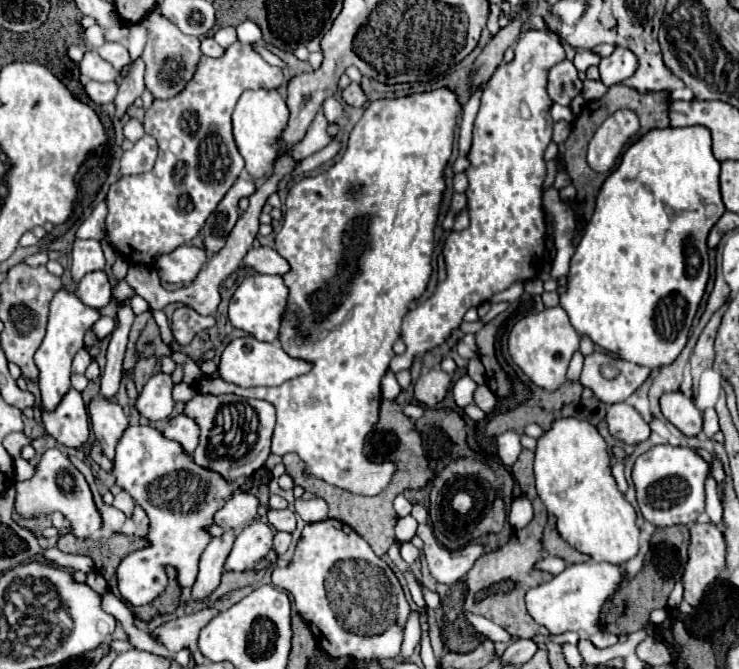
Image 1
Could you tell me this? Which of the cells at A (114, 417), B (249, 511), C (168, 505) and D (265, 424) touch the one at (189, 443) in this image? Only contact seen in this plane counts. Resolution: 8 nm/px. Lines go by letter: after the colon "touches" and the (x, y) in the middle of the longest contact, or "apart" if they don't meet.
A: apart
B: apart
C: touches (177, 442)
D: touches (197, 426)

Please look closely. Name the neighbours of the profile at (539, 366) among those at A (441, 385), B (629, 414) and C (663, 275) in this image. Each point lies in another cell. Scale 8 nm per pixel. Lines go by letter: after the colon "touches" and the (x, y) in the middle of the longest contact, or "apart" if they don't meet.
A: apart
B: apart
C: touches (569, 319)

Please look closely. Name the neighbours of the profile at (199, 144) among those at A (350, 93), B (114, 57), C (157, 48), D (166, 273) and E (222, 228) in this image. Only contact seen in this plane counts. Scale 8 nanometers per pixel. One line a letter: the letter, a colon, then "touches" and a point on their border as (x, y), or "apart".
A: apart
B: apart
C: touches (184, 84)
D: touches (170, 252)
E: touches (218, 204)

